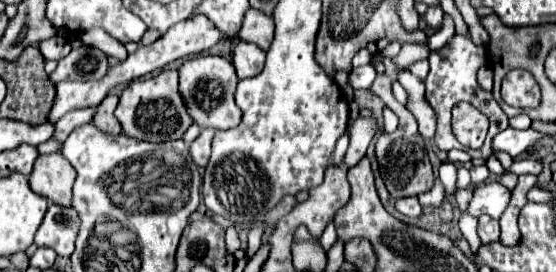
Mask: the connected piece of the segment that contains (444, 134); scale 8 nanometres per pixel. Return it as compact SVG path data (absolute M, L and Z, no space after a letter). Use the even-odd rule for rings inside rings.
M455 34L447 48L441 48L437 52L431 52L429 56L429 64L431 64L431 70L429 70L429 76L425 80L425 86L427 86L427 102L431 104L431 108L435 110L437 114L437 134L435 134L435 144L439 150L453 150L453 148L461 148L461 144L457 142L453 130L451 130L451 110L453 106L457 106L459 102L469 102L471 106L475 106L477 110L481 110L487 118L489 118L489 132L485 138L483 148L479 150L465 150L469 152L473 158L489 158L493 154L493 138L495 134L503 132L509 124L507 124L507 114L499 108L499 104L495 102L493 94L491 92L485 92L479 84L477 84L477 70L479 66L485 62L485 48L483 46L475 46L471 42L471 38L465 38L461 34Z

